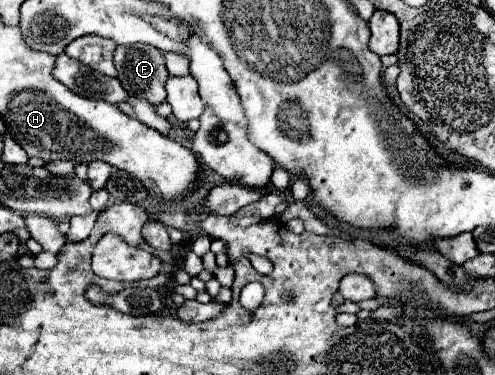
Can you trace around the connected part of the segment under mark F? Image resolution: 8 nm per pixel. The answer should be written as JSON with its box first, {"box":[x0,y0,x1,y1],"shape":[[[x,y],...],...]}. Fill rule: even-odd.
{"box":[115,44,169,106],"shape":[[[147,44],[117,46],[115,68],[119,72],[117,78],[131,96],[147,100],[153,106],[167,100],[165,82],[169,72],[165,68],[165,56],[157,48]]]}

